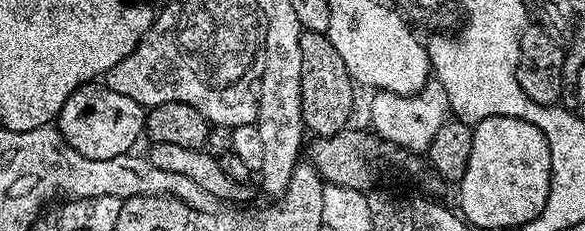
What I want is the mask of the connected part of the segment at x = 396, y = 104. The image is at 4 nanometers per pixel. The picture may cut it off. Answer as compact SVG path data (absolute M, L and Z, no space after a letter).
M428 83L415 95L394 95L388 92L379 92L376 97L376 101L372 101L368 105L371 130L383 142L396 144L401 150L411 154L413 152L425 154L429 150L433 137L436 137L443 125L450 121L452 115L447 94L444 93L444 89L439 83Z

